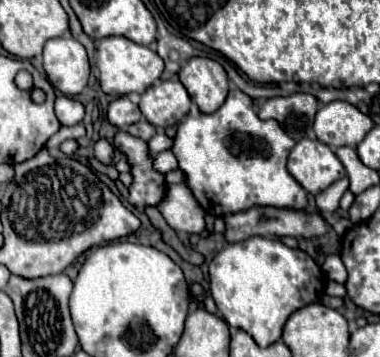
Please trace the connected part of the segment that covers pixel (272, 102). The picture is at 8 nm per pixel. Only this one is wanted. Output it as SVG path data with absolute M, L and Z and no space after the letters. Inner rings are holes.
M292 94L270 98L258 112L262 120L274 118L280 128L296 142L306 138L314 126L318 100L312 94Z

